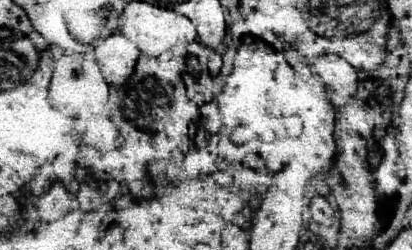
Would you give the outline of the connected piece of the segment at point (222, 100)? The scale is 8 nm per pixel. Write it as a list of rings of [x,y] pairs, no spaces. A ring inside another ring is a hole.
[[[246,35],[242,37],[238,49],[236,49],[236,61],[234,61],[234,71],[228,79],[228,83],[222,87],[222,93],[218,97],[218,107],[222,111],[224,117],[224,127],[220,133],[220,141],[216,145],[216,153],[234,165],[234,169],[240,167],[252,167],[256,165],[256,157],[260,157],[260,161],[264,163],[262,167],[268,167],[270,171],[278,171],[284,165],[294,165],[300,171],[304,171],[306,175],[318,173],[318,171],[326,171],[332,163],[332,143],[334,143],[334,127],[336,127],[336,113],[334,113],[334,105],[328,99],[318,99],[316,95],[312,95],[310,89],[302,87],[294,75],[294,71],[290,69],[290,65],[286,63],[284,55],[276,49],[270,49],[260,37],[256,35]],[[296,113],[300,117],[302,123],[302,133],[298,137],[294,137],[292,141],[288,139],[282,119]],[[236,127],[246,127],[250,129],[250,133],[254,133],[252,141],[246,145],[234,145],[230,141],[230,131]]]

